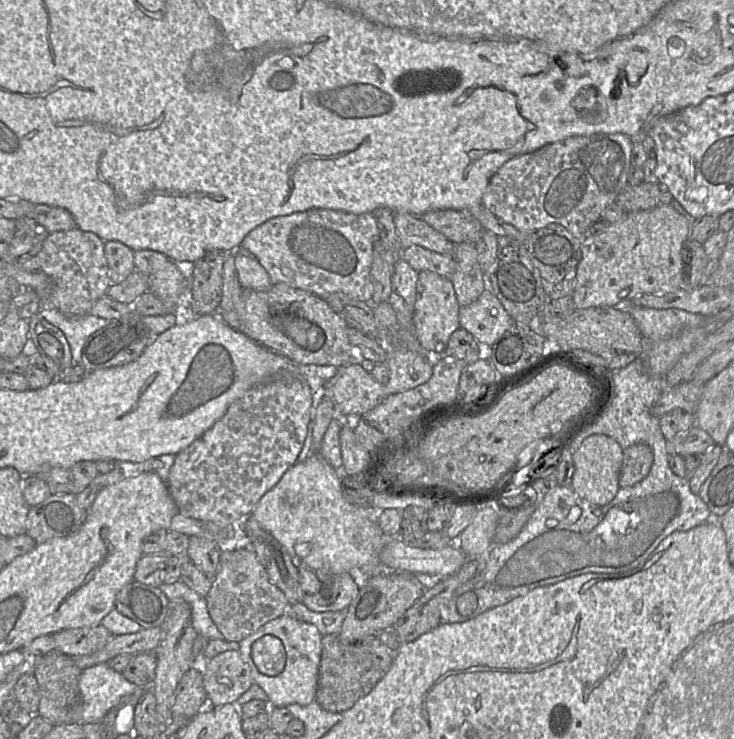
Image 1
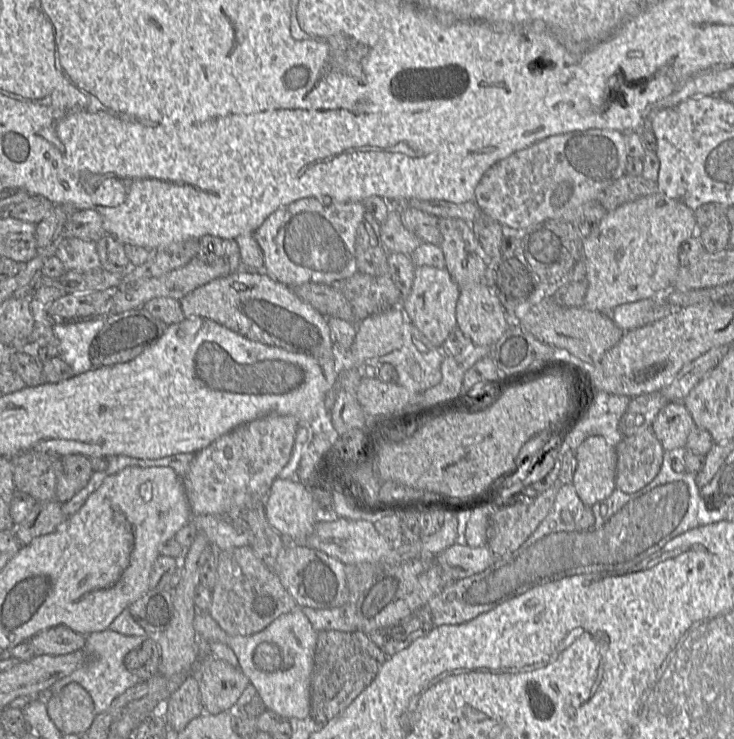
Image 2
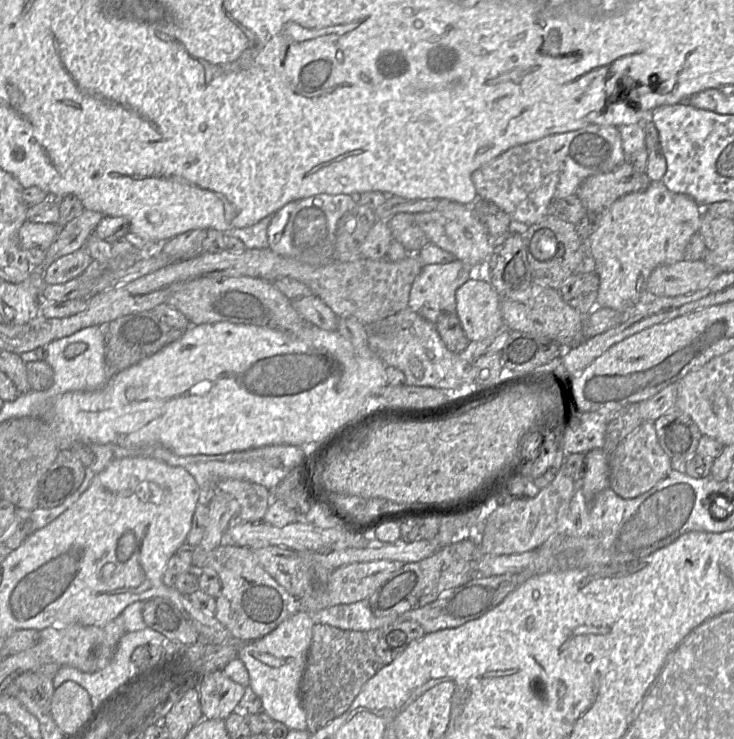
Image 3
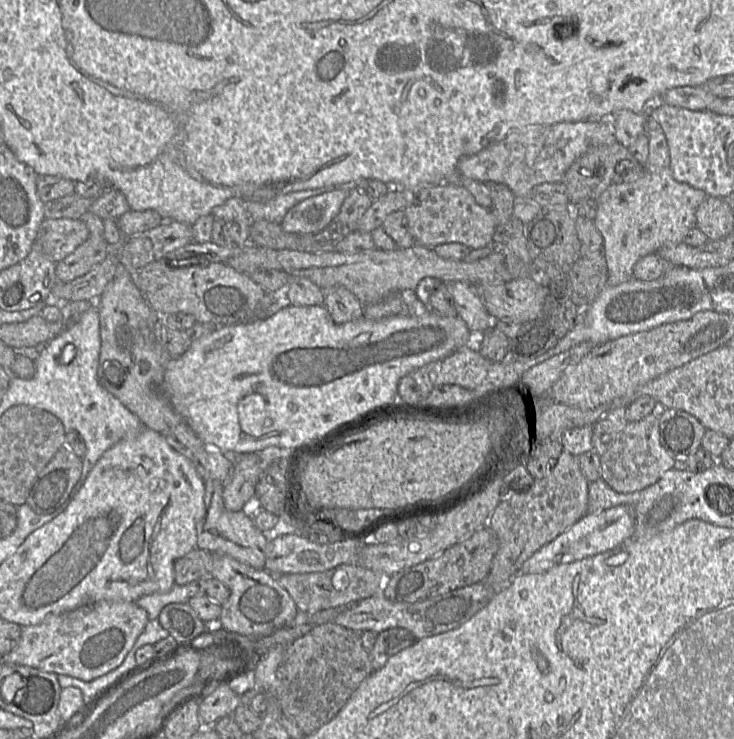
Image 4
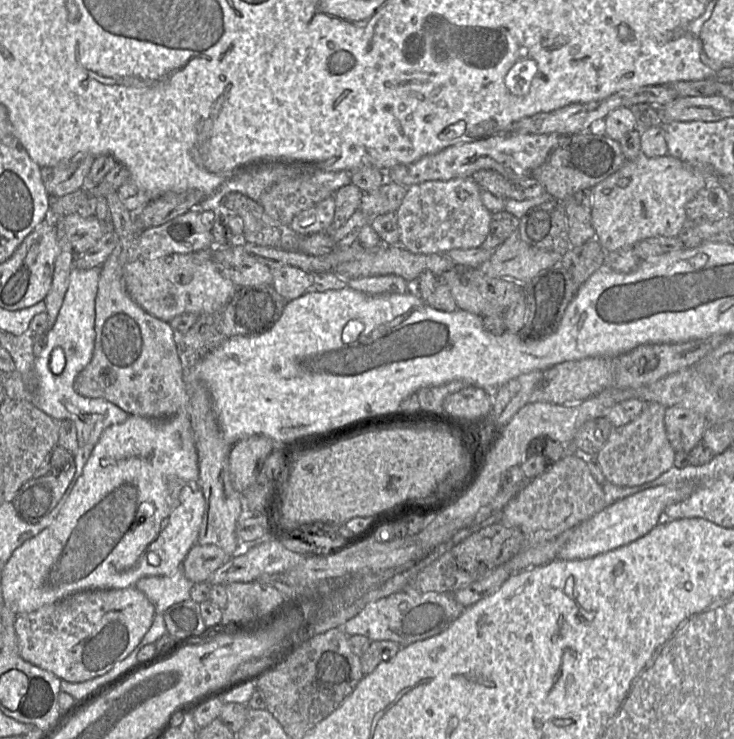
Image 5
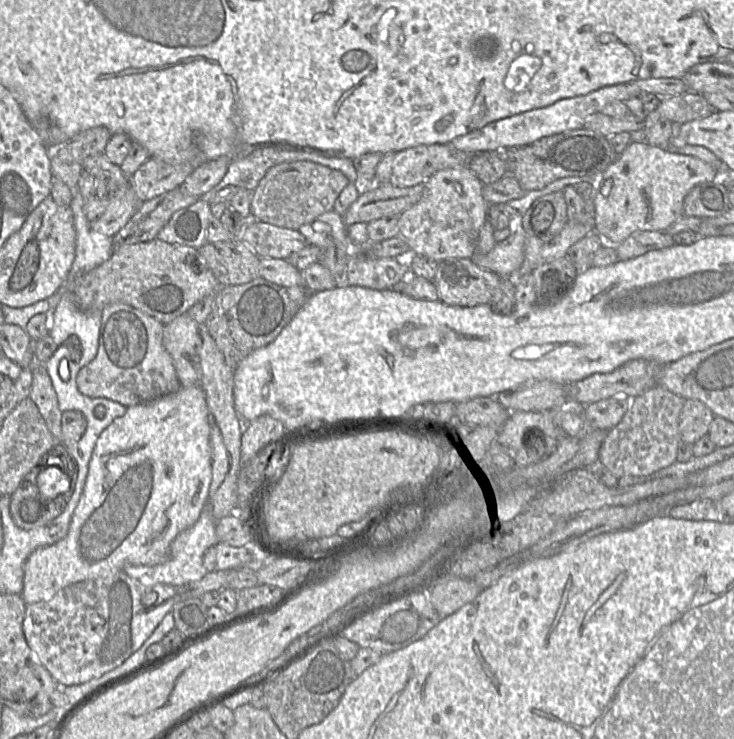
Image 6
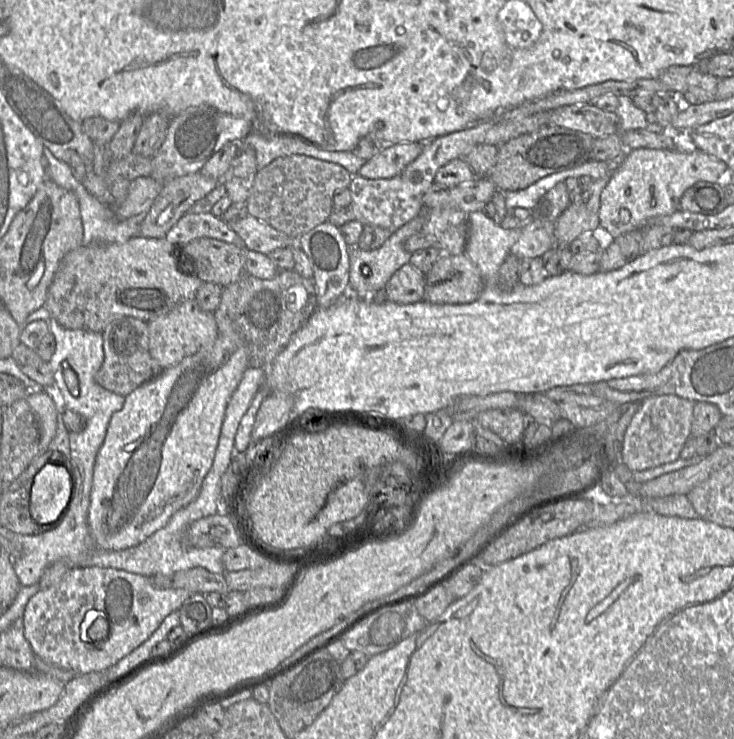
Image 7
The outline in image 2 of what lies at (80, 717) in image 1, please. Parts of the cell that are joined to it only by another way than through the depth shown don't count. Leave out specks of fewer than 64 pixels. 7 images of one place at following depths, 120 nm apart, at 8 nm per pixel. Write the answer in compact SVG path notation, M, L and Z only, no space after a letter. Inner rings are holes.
M109 629L91 633L86 636L86 644L82 649L86 655L84 664L69 676L55 682L50 688L51 693L58 693L63 687L76 682L92 697L96 715L103 713L113 700L139 682L138 678L126 668L124 658L130 651L139 649L148 638L148 635L126 636Z

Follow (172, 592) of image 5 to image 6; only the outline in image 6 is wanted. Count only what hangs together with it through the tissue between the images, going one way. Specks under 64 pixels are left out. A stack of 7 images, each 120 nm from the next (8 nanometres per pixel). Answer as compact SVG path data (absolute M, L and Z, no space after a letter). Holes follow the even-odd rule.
M206 502L198 520L188 529L176 536L170 545L168 559L163 563L145 565L126 565L122 570L128 576L140 580L145 585L167 584L182 586L189 582L194 582L203 578L208 571L203 565L205 551L218 543L215 533L216 520L210 511L210 506Z

